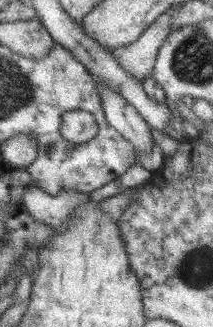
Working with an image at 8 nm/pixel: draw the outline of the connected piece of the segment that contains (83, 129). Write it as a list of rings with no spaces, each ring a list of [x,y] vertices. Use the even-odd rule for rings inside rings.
[[[85,110],[70,111],[64,115],[63,132],[73,143],[87,143],[99,135],[99,120],[94,113]]]

